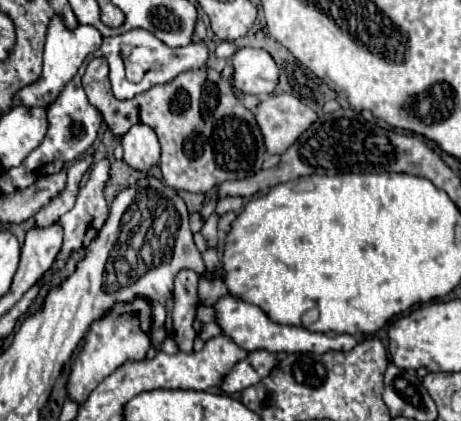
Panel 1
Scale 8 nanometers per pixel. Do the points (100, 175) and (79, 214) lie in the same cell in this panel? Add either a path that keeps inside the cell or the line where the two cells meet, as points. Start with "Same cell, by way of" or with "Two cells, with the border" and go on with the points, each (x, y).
Same cell, by way of (80, 205)

